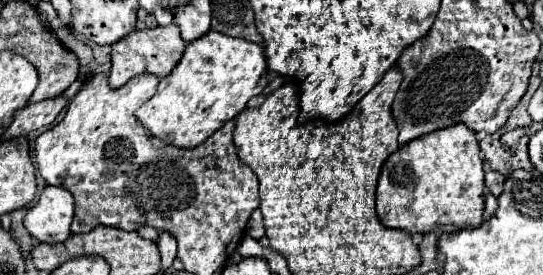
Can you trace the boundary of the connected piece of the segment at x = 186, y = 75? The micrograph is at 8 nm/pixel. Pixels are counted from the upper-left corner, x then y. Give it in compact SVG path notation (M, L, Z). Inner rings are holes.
M211 30L187 44L181 62L161 78L155 96L135 116L155 138L177 148L195 148L225 122L233 120L249 98L262 93L269 82L265 70L265 48L261 44Z

